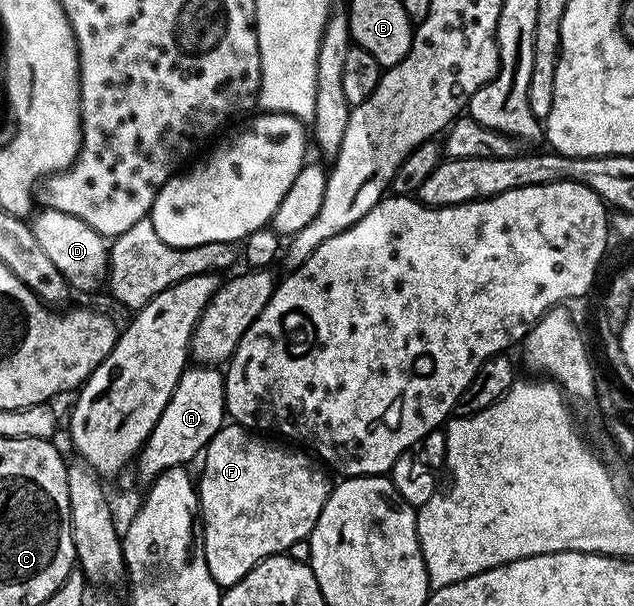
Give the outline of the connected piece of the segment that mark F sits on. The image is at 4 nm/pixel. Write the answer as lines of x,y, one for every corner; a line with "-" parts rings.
224,424
201,455
203,471
199,478
197,474
201,545
205,564
209,564
209,572
221,588
237,584
258,562
290,551
290,546
297,545
302,538
304,541
317,524
321,508
325,508
333,489
333,482
327,479
328,471
322,465
314,466
306,458
306,453
278,441
266,442
263,438
266,437
248,430
246,426

